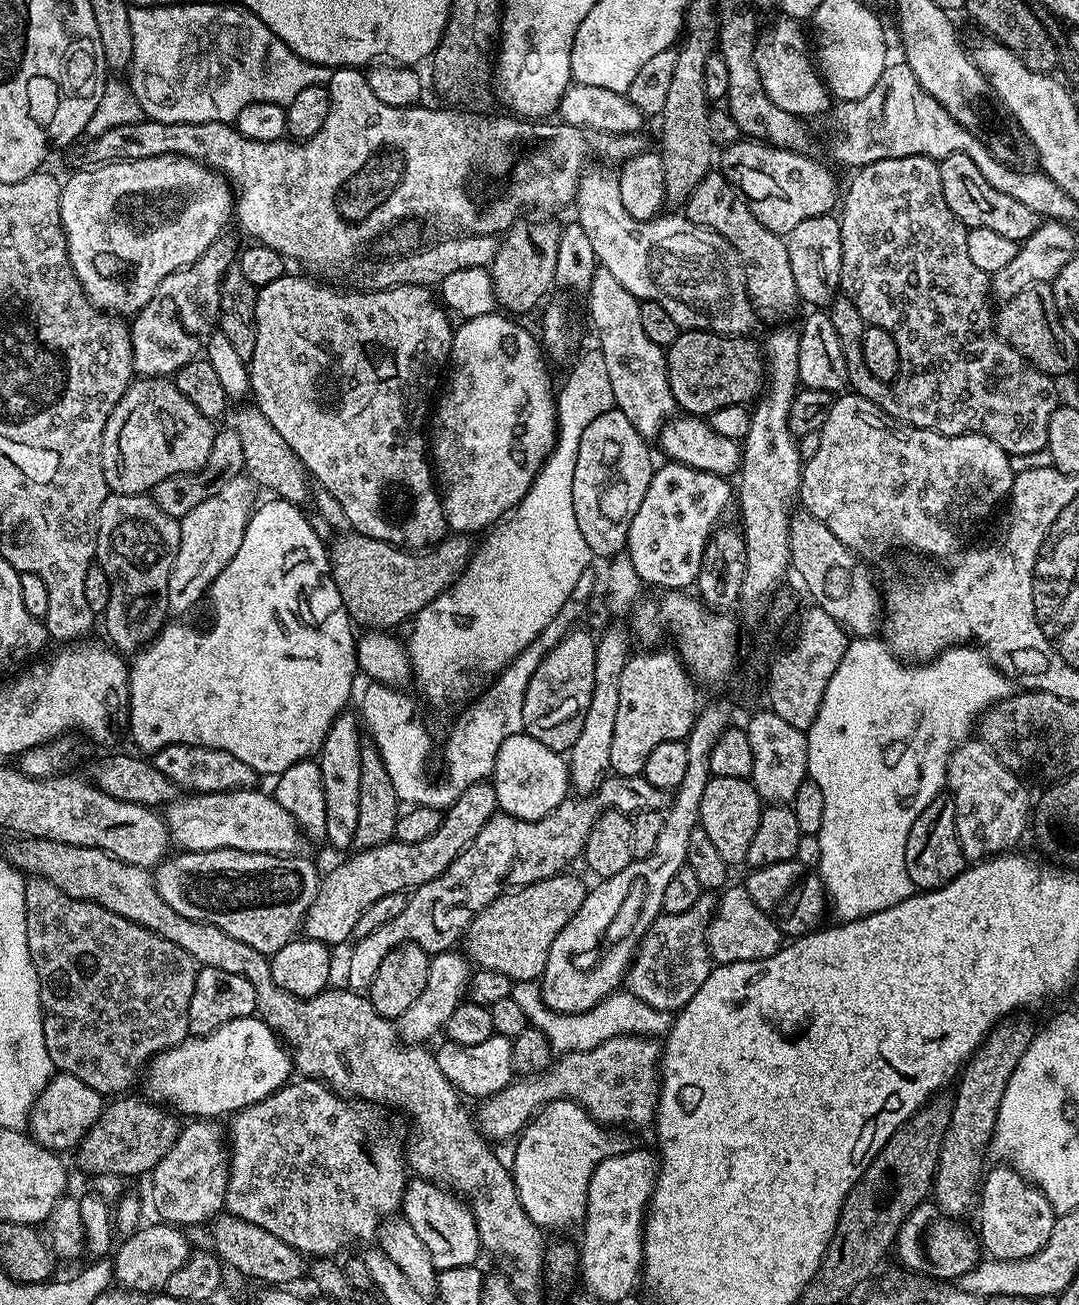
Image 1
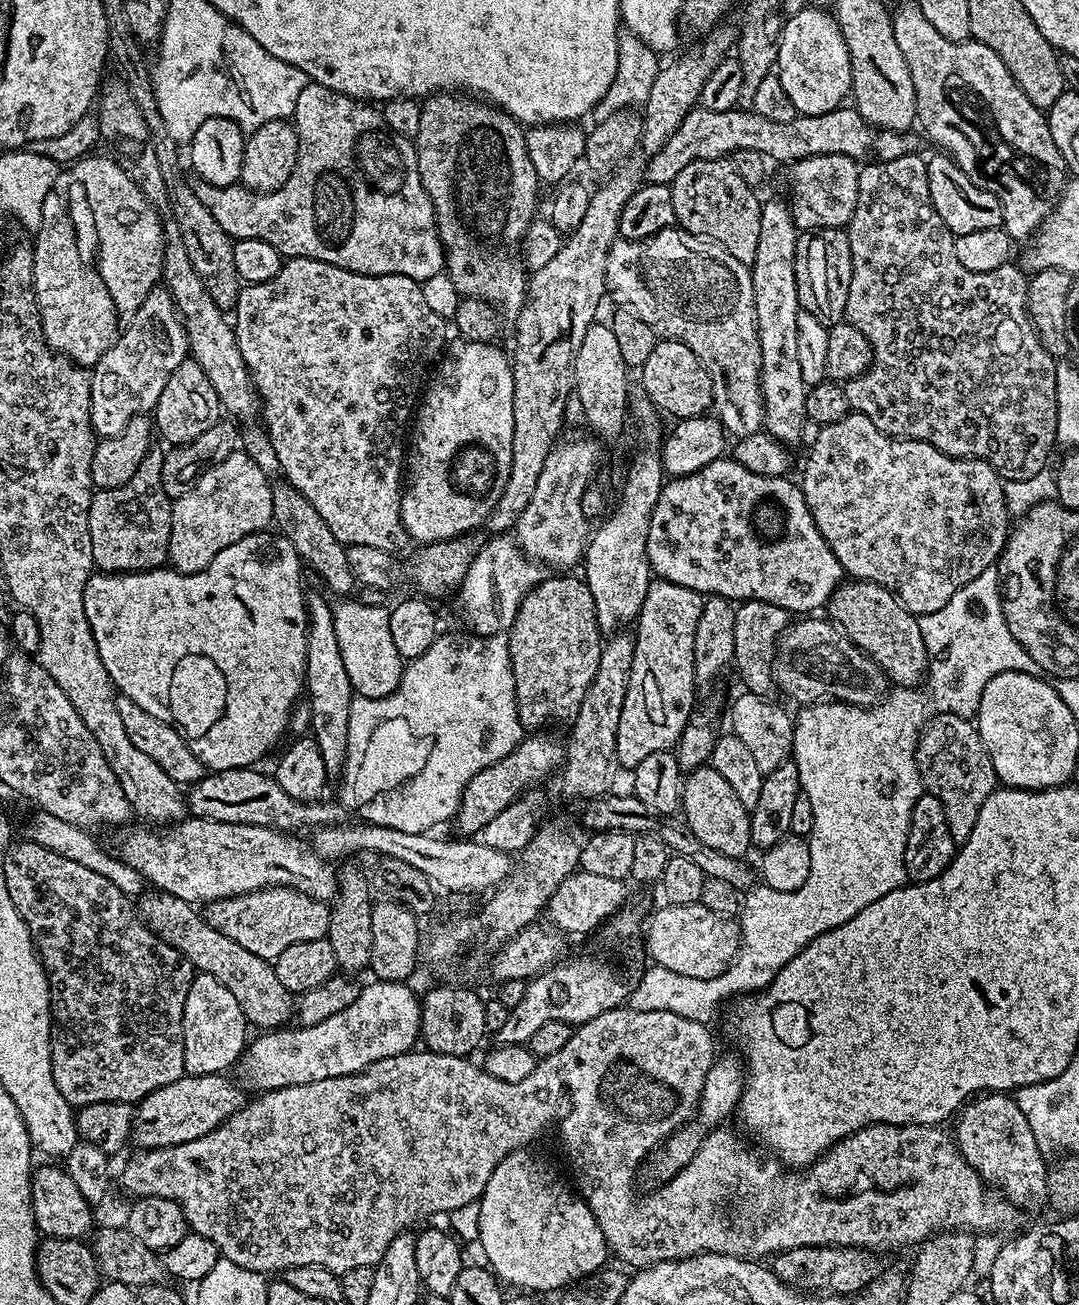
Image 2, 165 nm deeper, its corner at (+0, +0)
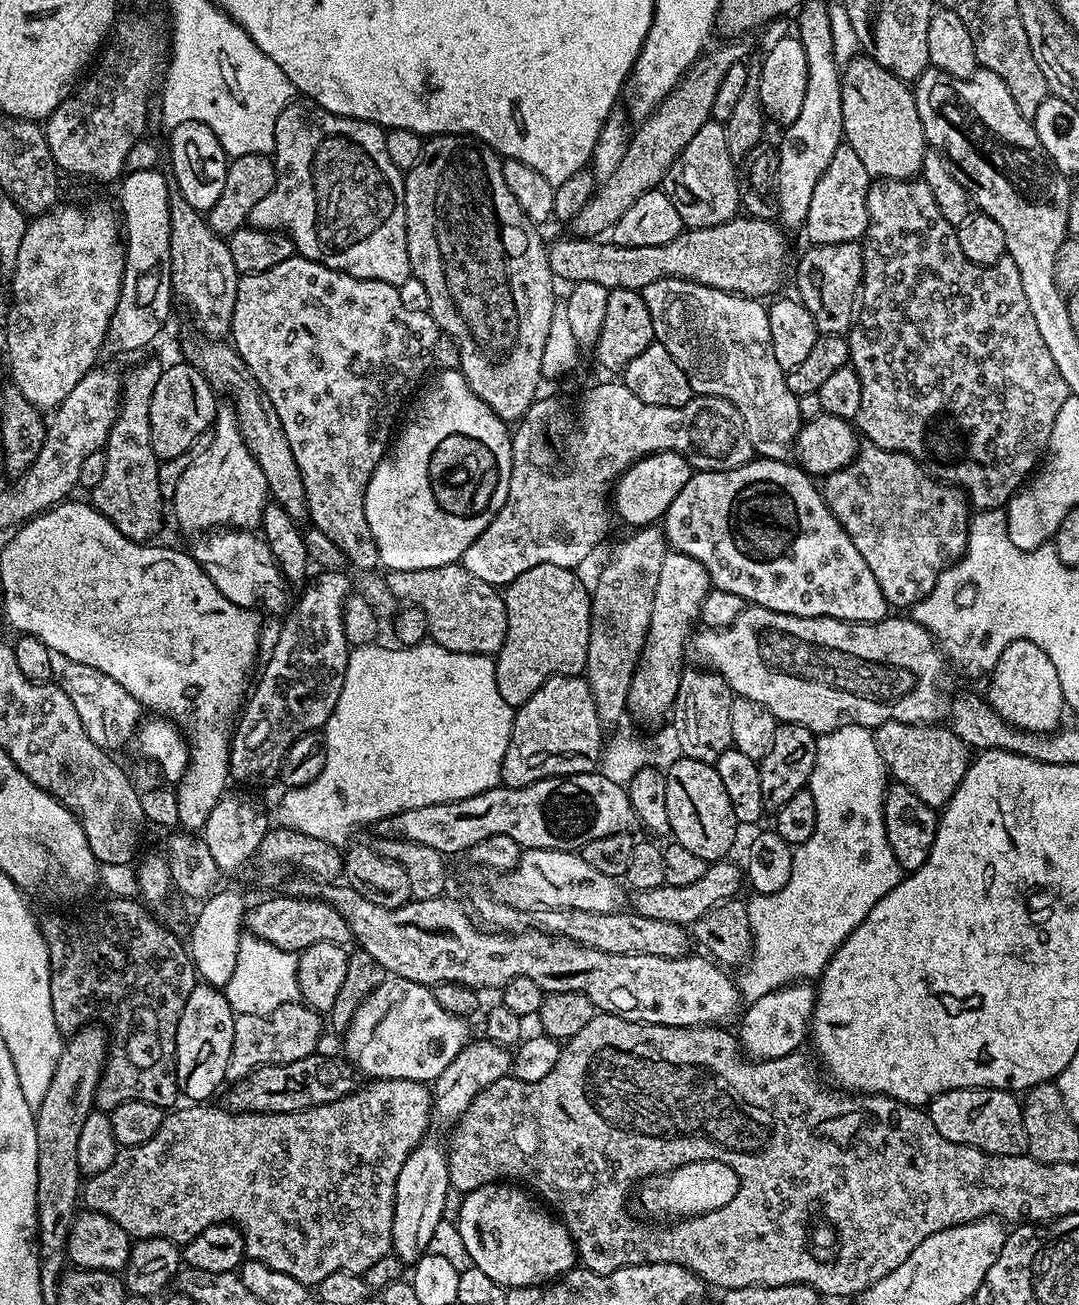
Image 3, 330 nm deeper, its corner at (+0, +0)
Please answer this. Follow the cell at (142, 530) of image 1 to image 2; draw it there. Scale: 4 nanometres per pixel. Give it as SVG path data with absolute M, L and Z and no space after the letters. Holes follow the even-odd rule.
M149 450L142 458L138 470L134 470L134 478L117 488L102 488L92 493L90 502L90 540L96 568L101 573L110 572L153 572L169 563L168 547L170 546L170 530L172 529L173 501L162 486L162 462L164 452Z

